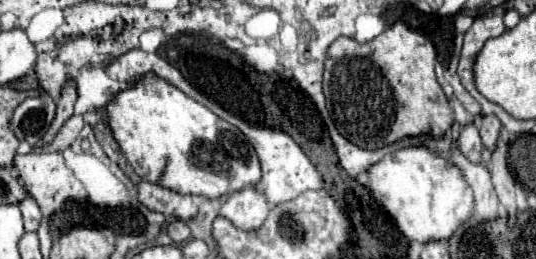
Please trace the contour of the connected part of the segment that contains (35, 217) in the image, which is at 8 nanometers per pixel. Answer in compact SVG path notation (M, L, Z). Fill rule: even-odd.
M27 196L25 200L21 200L19 208L21 208L21 212L23 212L23 220L25 220L25 232L37 232L39 222L41 222L41 218L43 218L39 204L37 204L37 202L35 202L31 196Z

